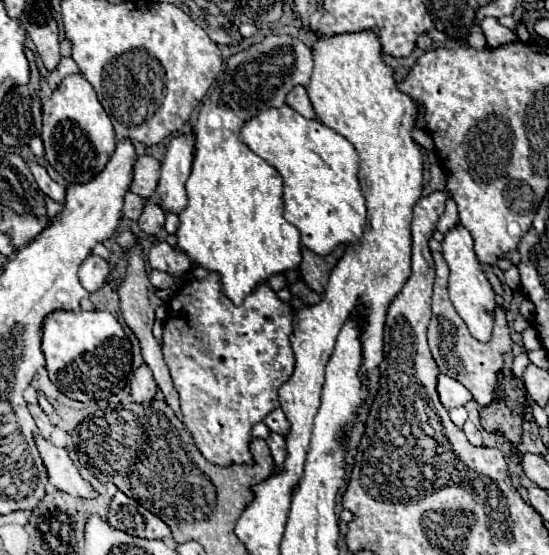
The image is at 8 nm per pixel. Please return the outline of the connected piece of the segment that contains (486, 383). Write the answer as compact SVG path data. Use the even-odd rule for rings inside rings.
M432 252L432 258L434 258L434 264L436 264L436 282L434 282L434 296L432 296L432 318L430 318L430 324L428 324L430 352L432 352L442 374L462 382L470 390L474 400L480 406L486 406L494 398L496 374L502 368L502 356L512 346L510 330L508 330L508 322L506 322L506 312L504 312L502 306L496 306L492 338L488 342L480 342L480 340L472 338L472 334L468 332L466 324L456 314L456 310L454 310L450 298L448 298L448 266L446 266L446 260L442 258L440 252Z

